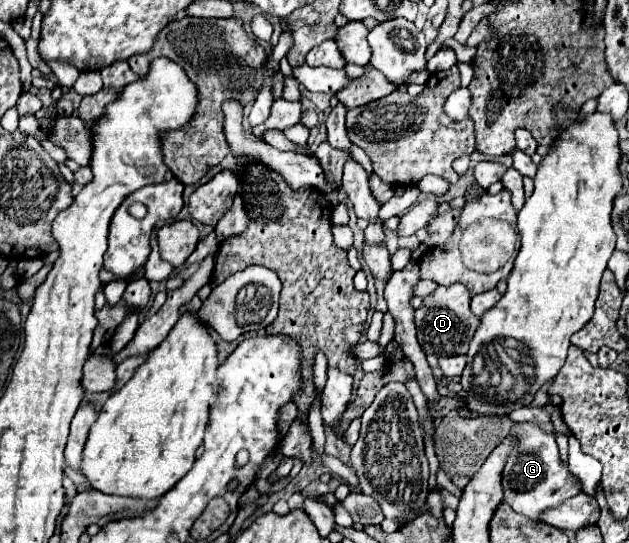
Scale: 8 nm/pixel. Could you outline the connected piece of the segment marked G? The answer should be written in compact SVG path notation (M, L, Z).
M515 423L511 427L511 433L515 433L515 437L519 437L519 449L515 449L515 453L511 453L511 457L507 459L507 465L503 469L503 491L505 491L505 501L511 505L513 511L525 515L531 521L539 521L539 515L551 507L561 505L565 499L571 499L575 495L581 493L581 483L579 479L569 471L569 465L561 461L559 455L559 447L555 443L555 435L553 433L543 433L535 423Z

